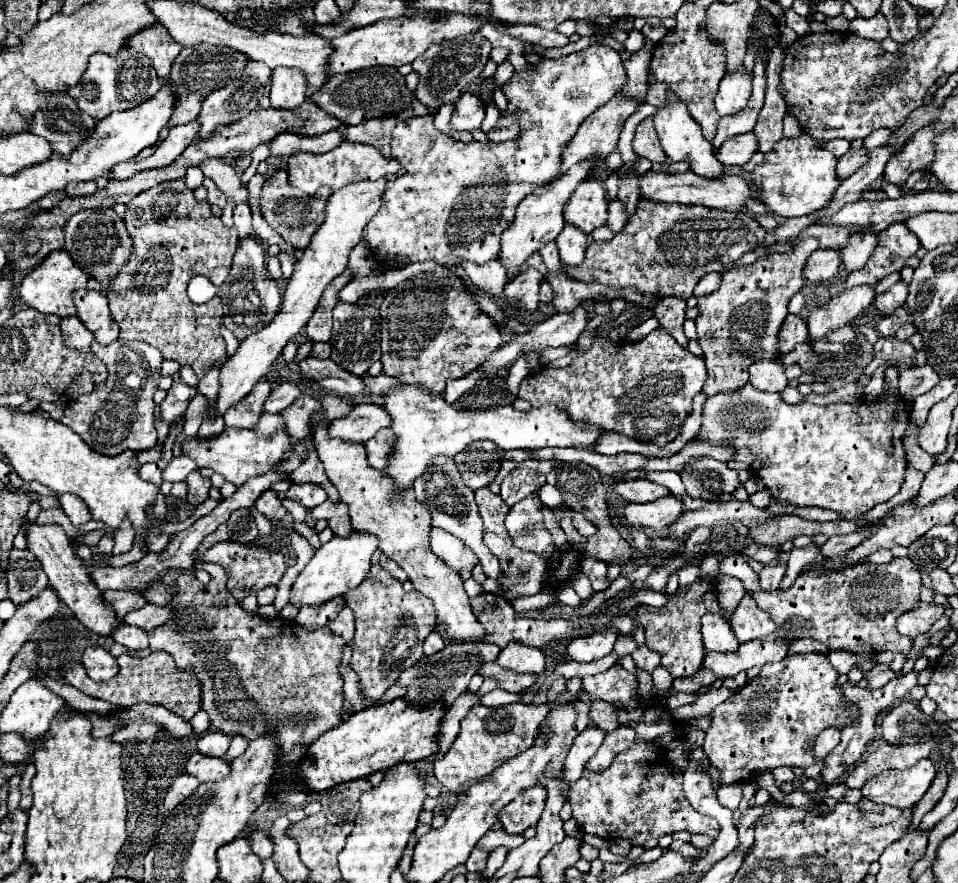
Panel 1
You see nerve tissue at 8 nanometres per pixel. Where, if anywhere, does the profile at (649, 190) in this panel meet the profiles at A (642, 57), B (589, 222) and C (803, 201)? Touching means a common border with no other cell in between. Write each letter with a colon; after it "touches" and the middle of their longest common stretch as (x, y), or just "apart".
A: apart
B: apart
C: touches (754, 188)

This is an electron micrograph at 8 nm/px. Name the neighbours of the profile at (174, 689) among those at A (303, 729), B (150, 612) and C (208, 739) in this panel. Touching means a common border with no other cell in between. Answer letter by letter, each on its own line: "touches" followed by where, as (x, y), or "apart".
A: touches (184, 669)
B: apart
C: apart

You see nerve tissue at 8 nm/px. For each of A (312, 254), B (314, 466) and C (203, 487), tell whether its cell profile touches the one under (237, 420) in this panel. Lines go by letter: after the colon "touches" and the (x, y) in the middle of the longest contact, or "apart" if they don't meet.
A: touches (246, 394)
B: apart
C: apart

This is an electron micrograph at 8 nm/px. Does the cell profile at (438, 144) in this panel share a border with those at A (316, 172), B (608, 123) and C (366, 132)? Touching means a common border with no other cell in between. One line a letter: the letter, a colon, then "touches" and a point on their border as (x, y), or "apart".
A: touches (398, 161)
B: touches (580, 124)
C: touches (390, 145)

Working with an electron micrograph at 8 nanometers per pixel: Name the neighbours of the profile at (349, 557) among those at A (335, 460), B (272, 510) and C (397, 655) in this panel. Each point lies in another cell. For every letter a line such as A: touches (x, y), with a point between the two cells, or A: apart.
A: touches (371, 534)
B: apart
C: touches (360, 582)

